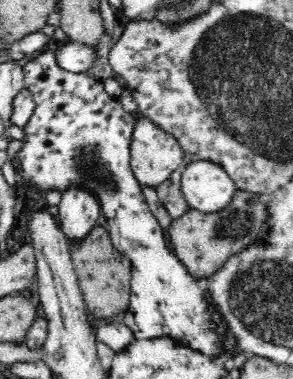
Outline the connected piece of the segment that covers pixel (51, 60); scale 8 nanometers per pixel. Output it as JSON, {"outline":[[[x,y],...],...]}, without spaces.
{"outline":[[[41,52],[25,60],[22,70],[24,87],[32,93],[36,108],[24,127],[25,145],[16,154],[23,168],[21,184],[31,191],[58,189],[61,192],[69,185],[82,185],[97,196],[102,213],[106,216],[105,226],[110,231],[112,244],[129,258],[132,267],[129,305],[117,320],[131,329],[135,340],[169,338],[175,344],[211,356],[213,360],[224,356],[225,338],[219,333],[218,316],[197,285],[199,279],[189,273],[173,252],[169,252],[163,238],[163,229],[149,210],[139,181],[130,167],[129,145],[137,114],[125,111],[119,99],[109,96],[102,81],[96,81],[84,72],[73,73],[57,67],[54,52]]]}

